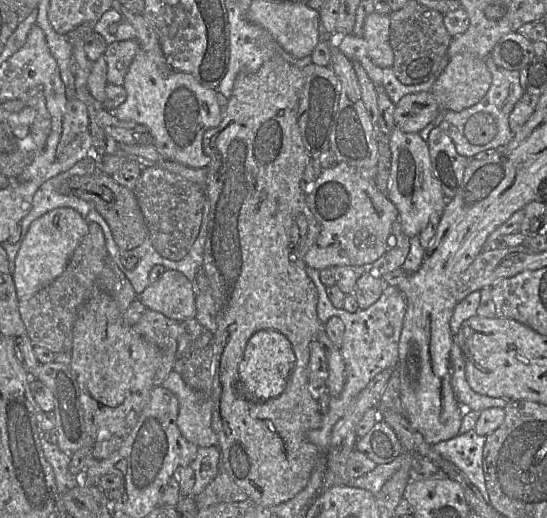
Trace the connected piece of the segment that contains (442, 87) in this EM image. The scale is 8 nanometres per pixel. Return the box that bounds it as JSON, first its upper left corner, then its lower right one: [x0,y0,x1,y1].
[394,53,492,133]

